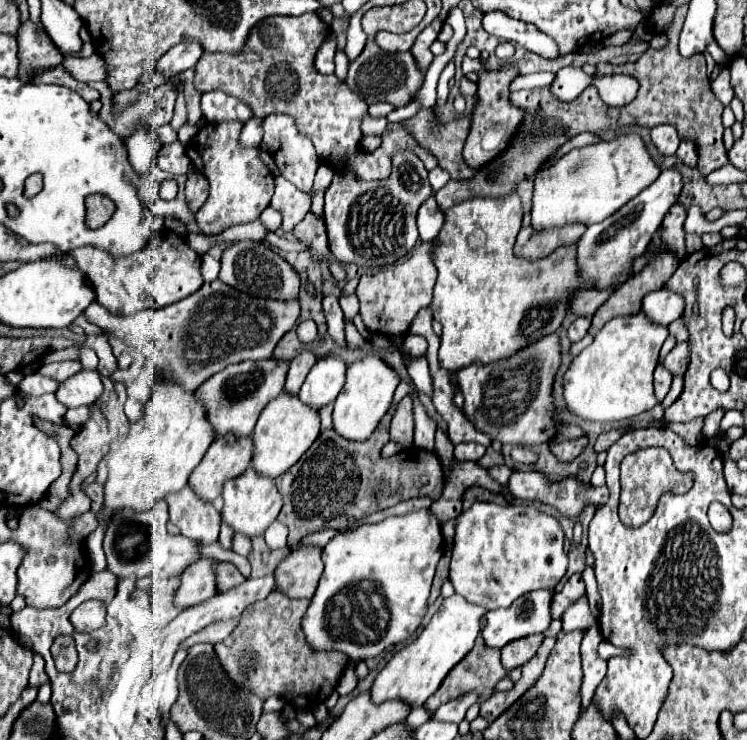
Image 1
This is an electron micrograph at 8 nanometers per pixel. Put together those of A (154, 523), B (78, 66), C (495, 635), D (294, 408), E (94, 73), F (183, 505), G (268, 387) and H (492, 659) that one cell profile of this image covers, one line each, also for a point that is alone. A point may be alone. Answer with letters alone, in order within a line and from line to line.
A
B E
C
D
F
G
H

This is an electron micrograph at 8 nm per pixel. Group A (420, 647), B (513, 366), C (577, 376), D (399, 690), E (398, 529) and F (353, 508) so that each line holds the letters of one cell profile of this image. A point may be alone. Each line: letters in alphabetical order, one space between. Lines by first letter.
A D
B
C
E
F

